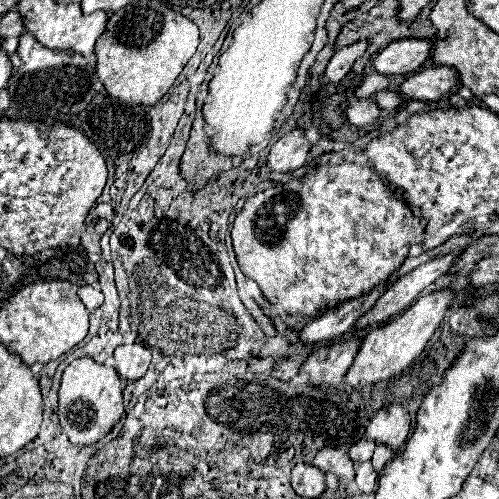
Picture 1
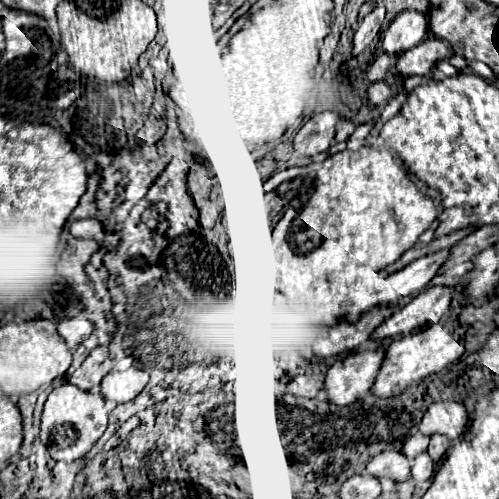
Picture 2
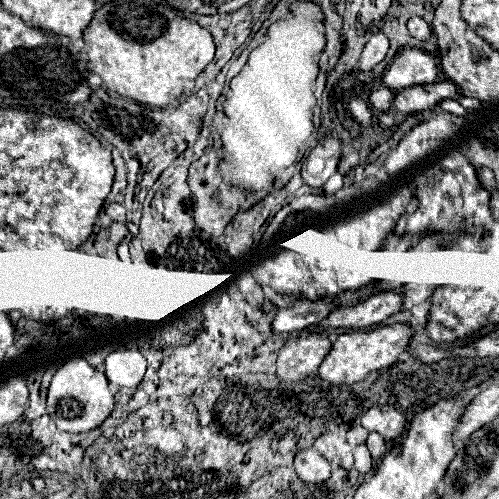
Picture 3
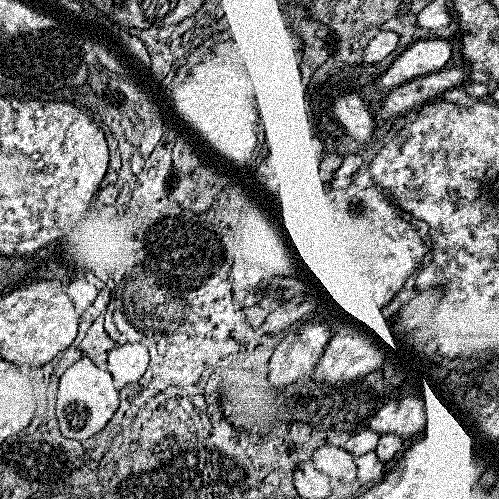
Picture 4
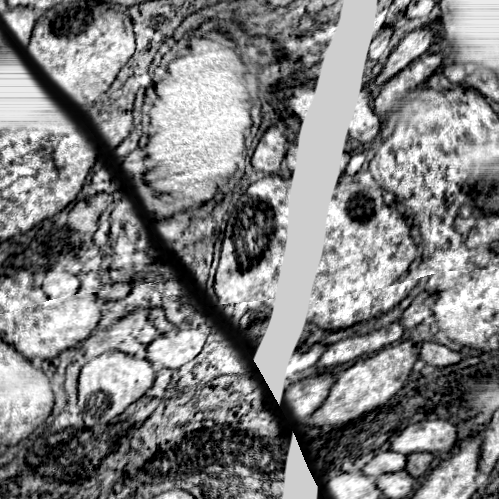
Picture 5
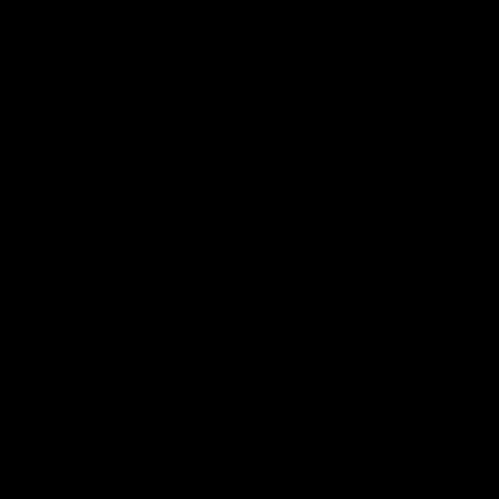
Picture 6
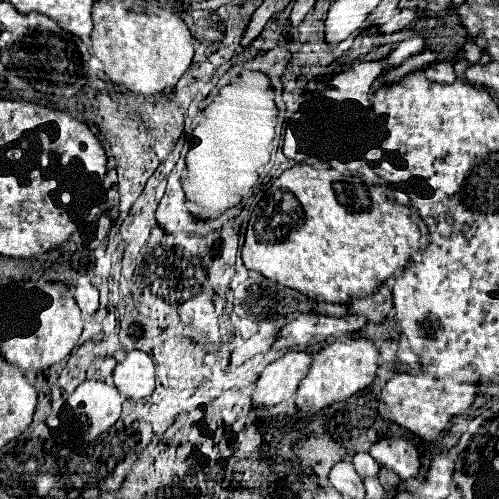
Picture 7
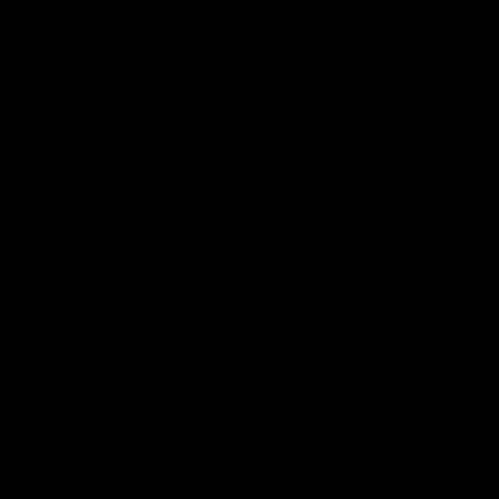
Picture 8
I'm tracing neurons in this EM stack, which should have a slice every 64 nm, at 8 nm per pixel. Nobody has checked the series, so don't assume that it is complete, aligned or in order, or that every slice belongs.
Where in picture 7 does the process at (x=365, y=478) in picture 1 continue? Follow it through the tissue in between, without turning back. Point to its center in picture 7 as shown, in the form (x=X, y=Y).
(x=375, y=491)

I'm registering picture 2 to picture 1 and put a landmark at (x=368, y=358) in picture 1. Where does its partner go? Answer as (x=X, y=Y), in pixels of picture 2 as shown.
(x=404, y=357)

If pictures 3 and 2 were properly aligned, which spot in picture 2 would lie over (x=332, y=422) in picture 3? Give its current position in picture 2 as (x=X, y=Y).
(x=389, y=443)

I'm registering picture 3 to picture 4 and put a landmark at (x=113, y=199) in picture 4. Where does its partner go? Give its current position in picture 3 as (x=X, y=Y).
(x=121, y=215)

